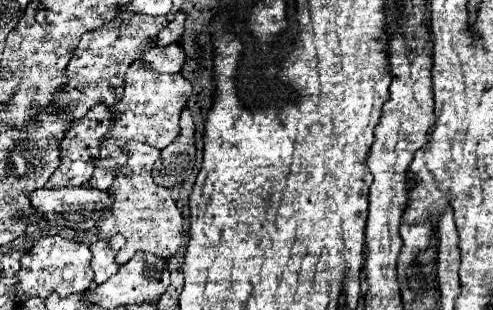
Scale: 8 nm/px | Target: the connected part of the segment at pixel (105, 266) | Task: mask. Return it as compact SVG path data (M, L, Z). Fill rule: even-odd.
M121 234L114 237L99 240L90 245L92 253L92 269L94 269L94 281L100 285L106 279L110 279L118 271L118 263L114 261L116 253L125 246L126 239Z

